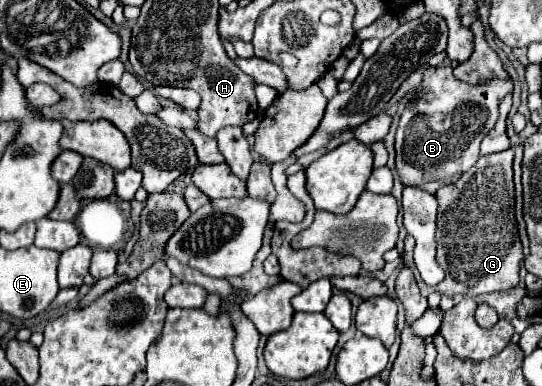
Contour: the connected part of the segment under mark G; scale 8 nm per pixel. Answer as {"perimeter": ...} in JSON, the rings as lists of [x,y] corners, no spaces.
{"perimeter":[[[513,150],[481,156],[473,168],[469,168],[457,182],[441,188],[435,198],[439,202],[439,214],[437,214],[437,264],[445,270],[445,278],[437,286],[427,286],[421,276],[417,274],[415,280],[419,284],[421,296],[429,296],[433,292],[439,292],[441,296],[479,296],[485,292],[505,290],[511,286],[517,286],[519,282],[519,266],[523,260],[521,240],[517,234],[517,222],[515,222],[515,188],[513,188]]]}

